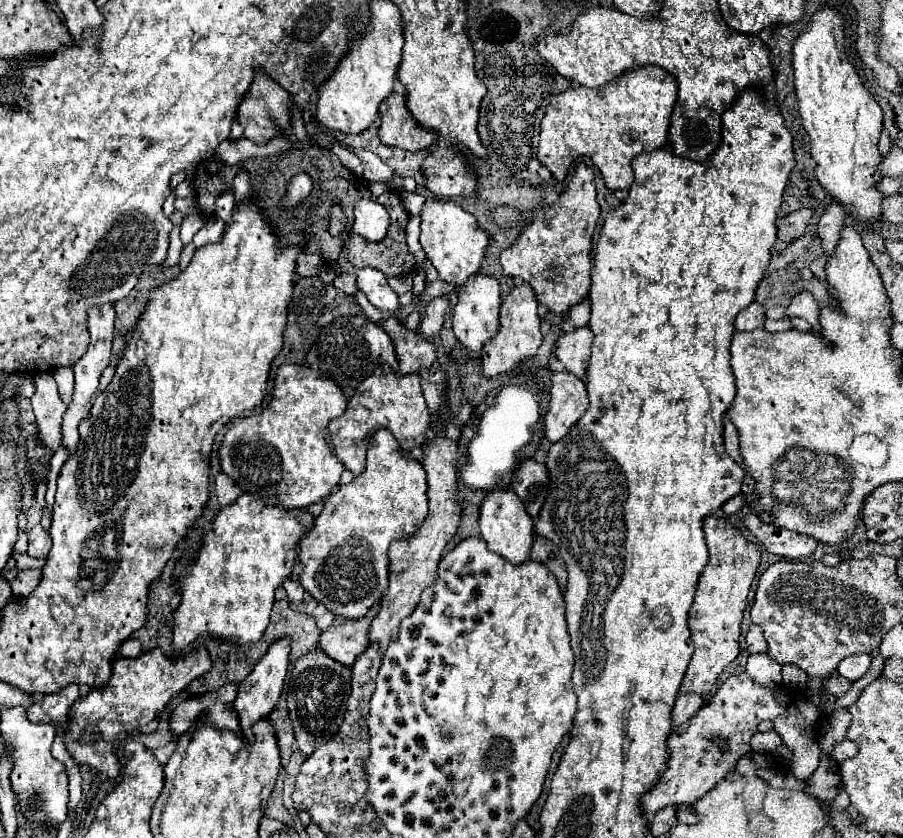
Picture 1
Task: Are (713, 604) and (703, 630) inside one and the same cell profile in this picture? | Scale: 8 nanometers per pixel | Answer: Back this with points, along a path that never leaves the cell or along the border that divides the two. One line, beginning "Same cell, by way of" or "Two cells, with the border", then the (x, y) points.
Same cell, by way of (709, 619)

